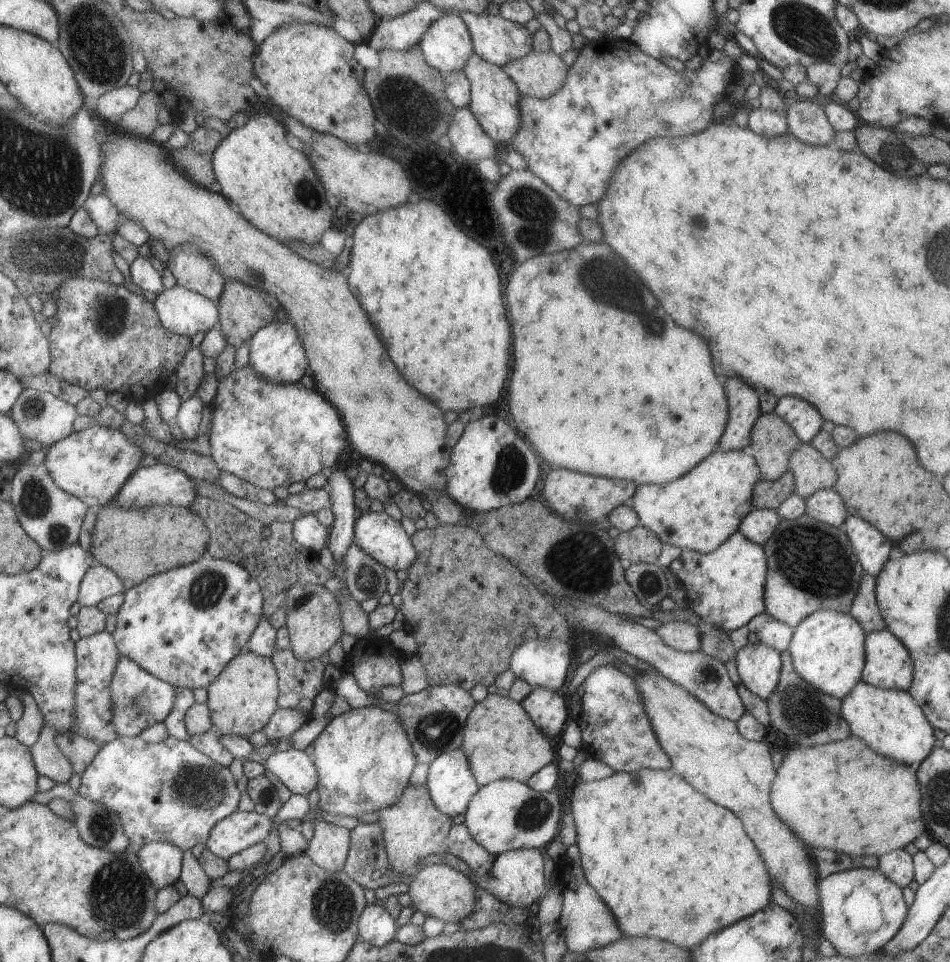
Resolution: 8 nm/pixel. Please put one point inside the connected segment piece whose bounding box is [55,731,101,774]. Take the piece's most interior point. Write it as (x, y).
(80, 751)

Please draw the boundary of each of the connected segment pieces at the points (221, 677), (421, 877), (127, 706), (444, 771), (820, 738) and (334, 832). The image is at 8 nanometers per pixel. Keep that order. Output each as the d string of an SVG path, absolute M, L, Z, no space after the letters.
M244 650L232 658L226 668L218 675L218 678L208 685L207 703L211 712L211 721L222 735L249 737L256 731L262 731L269 723L270 717L279 709L277 701L279 690L279 678L271 657L263 657L252 651Z
M442 863L439 865L420 866L414 870L412 882L409 883L409 894L414 903L416 911L423 912L426 917L434 917L442 922L461 922L469 917L476 908L477 901L477 884L467 877L464 873L451 867L449 864Z
M120 655L112 682L110 685L112 705L112 722L117 733L129 737L135 737L157 722L164 719L172 712L176 690L173 684L160 680L150 674L136 662L124 655Z
M461 748L441 754L429 764L429 773L425 785L428 787L436 808L449 817L464 814L467 811L470 799L479 789L476 779L470 772L468 759Z
M789 650L781 653L783 660L781 679L776 690L766 701L771 716L771 728L786 736L788 746L800 748L823 745L850 737L849 724L842 718L841 700L824 694L813 684L806 682L793 665Z
M316 818L314 838L304 854L328 872L342 871L351 845L351 830Z

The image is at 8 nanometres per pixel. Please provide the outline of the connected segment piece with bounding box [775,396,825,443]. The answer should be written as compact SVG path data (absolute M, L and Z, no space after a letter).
M792 396L780 397L775 406L775 413L796 431L802 443L811 443L822 430L825 421L812 404Z

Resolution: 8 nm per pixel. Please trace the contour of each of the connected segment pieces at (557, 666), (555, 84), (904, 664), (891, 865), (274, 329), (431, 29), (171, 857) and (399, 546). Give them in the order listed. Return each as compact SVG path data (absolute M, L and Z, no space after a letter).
M532 639L519 646L510 659L510 670L518 679L553 691L566 684L572 648L560 639Z
M534 49L528 56L515 61L510 61L502 68L516 83L522 96L544 100L560 90L560 87L564 84L564 81L568 76L570 67L567 66L560 55L556 54L553 50L542 52L538 49Z
M887 628L865 636L865 653L862 681L879 689L907 691L912 686L911 654Z
M894 850L879 856L879 869L901 889L915 880L913 856L906 850Z
M277 318L254 334L250 341L249 364L265 381L277 385L300 382L310 372L301 338L290 319L284 323Z
M442 14L438 20L435 20L428 27L418 46L423 50L425 62L442 74L463 71L469 58L475 52L466 23L460 15L455 14Z
M148 843L138 851L140 866L157 891L181 877L183 852L170 843Z
M385 512L359 513L355 522L355 543L385 568L396 572L408 569L416 560L411 536L400 521Z

